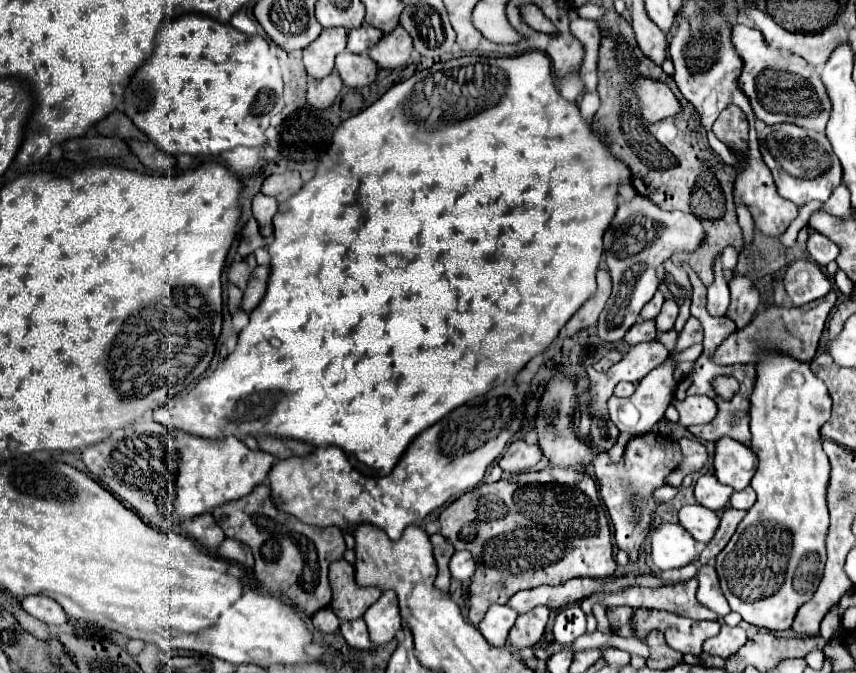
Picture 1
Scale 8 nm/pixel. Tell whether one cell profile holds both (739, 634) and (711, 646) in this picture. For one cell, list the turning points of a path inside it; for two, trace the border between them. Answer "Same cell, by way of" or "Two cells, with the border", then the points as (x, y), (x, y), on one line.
Same cell, by way of (728, 642)

